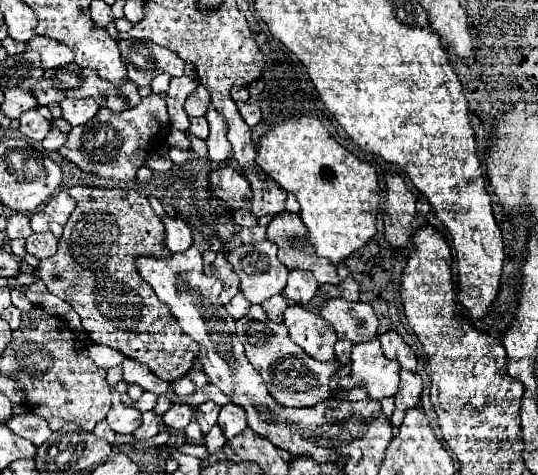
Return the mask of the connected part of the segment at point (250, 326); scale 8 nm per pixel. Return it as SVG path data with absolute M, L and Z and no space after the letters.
M251 306L251 312L237 320L237 338L245 346L245 356L253 364L253 368L263 376L269 386L269 394L281 406L295 408L313 408L321 402L333 400L335 390L329 386L333 372L337 370L337 360L317 362L303 348L299 348L287 332L285 324L273 324L261 306Z

